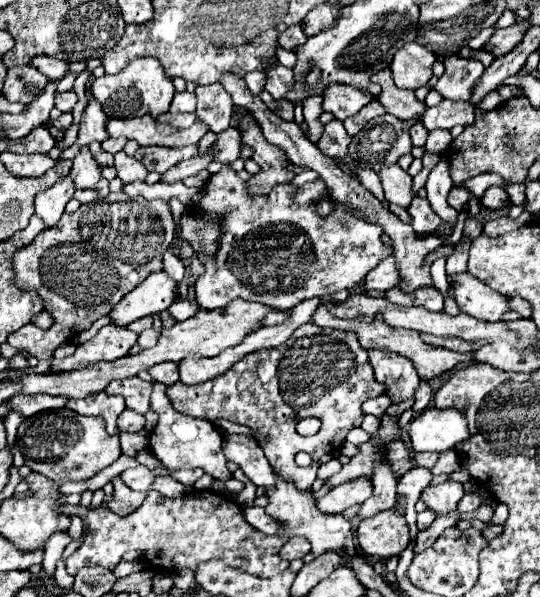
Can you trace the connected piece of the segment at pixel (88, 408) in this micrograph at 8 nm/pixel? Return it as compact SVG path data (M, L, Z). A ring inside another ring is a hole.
M98 392L94 396L86 396L82 400L68 400L66 406L82 416L102 416L106 420L108 432L116 434L116 418L126 408L122 396L108 396L106 392Z

